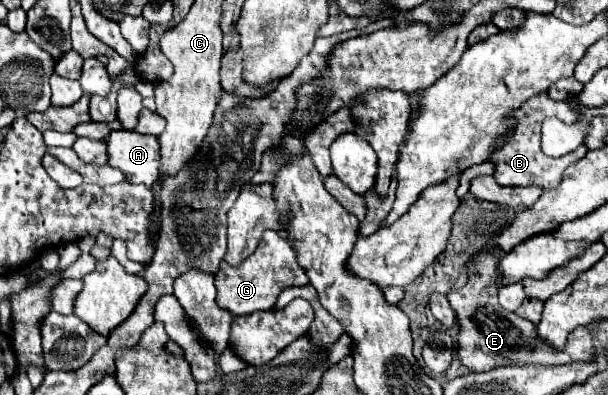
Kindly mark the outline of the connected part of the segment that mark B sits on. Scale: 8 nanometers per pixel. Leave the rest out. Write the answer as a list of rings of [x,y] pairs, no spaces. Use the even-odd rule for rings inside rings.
[[[540,93],[540,95],[534,95],[530,97],[514,115],[518,119],[518,127],[508,135],[508,141],[502,149],[494,151],[494,157],[490,159],[494,165],[496,165],[496,173],[494,173],[494,179],[500,183],[500,185],[530,185],[530,183],[538,183],[542,185],[544,189],[552,189],[554,185],[558,185],[558,181],[562,179],[562,173],[568,165],[572,165],[574,161],[582,159],[586,155],[586,147],[578,147],[576,151],[564,155],[564,157],[558,157],[558,159],[552,159],[548,155],[544,155],[542,147],[540,147],[540,127],[542,127],[542,121],[548,119],[548,117],[558,117],[560,121],[564,123],[574,123],[578,119],[578,115],[568,107],[566,101],[554,101],[550,99],[548,93]]]

